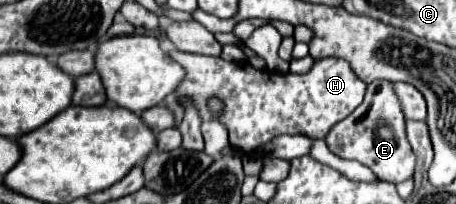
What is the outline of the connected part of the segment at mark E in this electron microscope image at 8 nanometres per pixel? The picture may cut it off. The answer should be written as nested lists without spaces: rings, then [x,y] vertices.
[[[389,81],[369,83],[363,103],[345,121],[337,123],[325,141],[335,155],[363,163],[385,183],[397,185],[415,173],[415,155],[405,137],[405,117]]]

